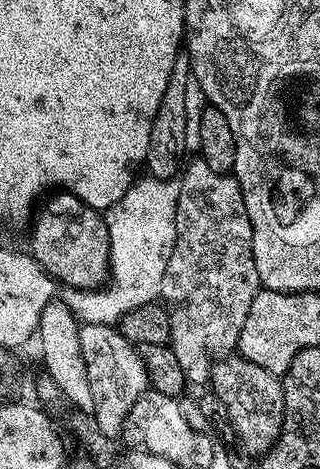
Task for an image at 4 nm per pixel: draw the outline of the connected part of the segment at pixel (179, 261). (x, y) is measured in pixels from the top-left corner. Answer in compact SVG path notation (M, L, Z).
M199 158L190 160L183 165L178 176L180 193L176 199L176 241L170 262L166 262L166 274L162 274L160 300L172 327L170 347L182 368L185 381L189 385L207 385L212 379L212 368L217 359L236 348L246 314L250 314L250 302L254 302L262 285L254 266L250 218L235 175L210 170L210 166Z

